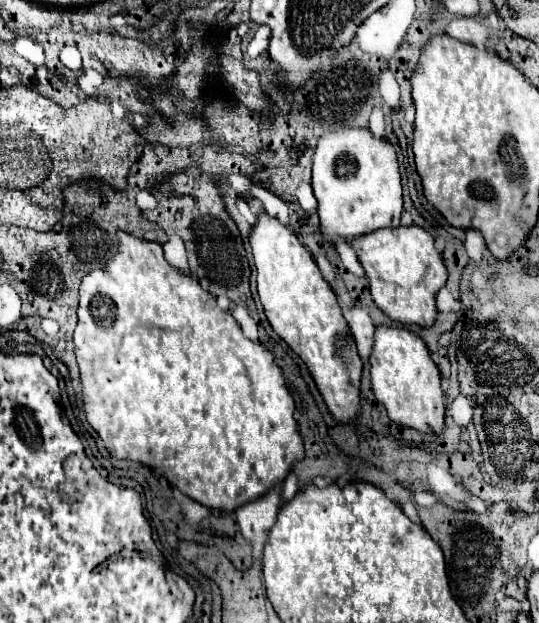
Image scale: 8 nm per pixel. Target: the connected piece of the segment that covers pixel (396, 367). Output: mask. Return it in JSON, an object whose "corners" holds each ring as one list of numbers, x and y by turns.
{"corners":[[378,327,374,335,374,351,370,355,372,391,386,407,388,417,402,427,420,433,440,435,444,431,444,393,440,387,440,371,432,361,424,341,404,327]]}

